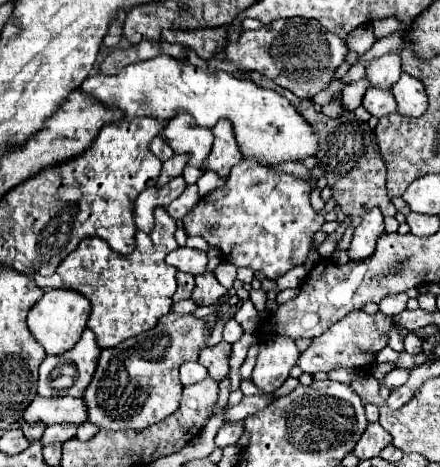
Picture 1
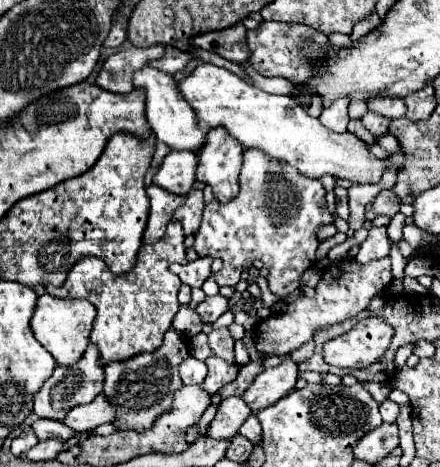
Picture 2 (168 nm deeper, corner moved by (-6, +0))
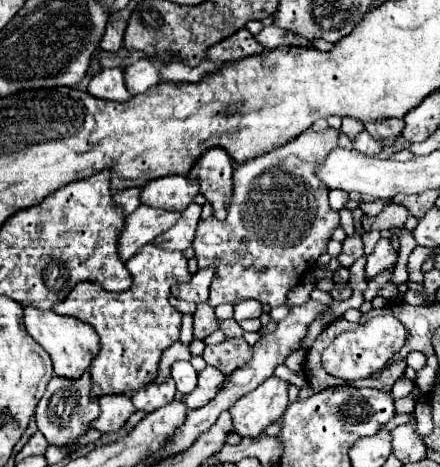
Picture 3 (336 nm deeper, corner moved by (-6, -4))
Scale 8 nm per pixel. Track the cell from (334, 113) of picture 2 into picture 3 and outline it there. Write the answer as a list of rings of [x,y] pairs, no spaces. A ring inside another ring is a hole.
[[[308,129],[298,139],[234,167],[234,197],[228,217],[224,221],[218,221],[216,217],[200,221],[192,241],[198,269],[216,269],[208,299],[210,307],[218,307],[222,303],[238,305],[246,299],[256,299],[270,307],[284,305],[288,291],[300,283],[304,273],[310,269],[310,263],[314,261],[316,265],[316,259],[326,253],[328,241],[334,229],[340,225],[340,215],[328,205],[328,187],[316,179],[316,163],[320,163],[320,159],[324,159],[324,155],[336,147],[338,135],[340,133],[336,129],[328,129],[326,133]]]

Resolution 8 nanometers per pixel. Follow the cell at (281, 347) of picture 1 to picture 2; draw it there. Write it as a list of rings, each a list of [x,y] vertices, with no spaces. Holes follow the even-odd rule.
[[[286,355],[278,367],[266,369],[254,379],[254,383],[244,393],[244,401],[252,407],[252,411],[260,411],[288,395],[288,391],[294,389],[296,379],[298,365],[290,355]]]

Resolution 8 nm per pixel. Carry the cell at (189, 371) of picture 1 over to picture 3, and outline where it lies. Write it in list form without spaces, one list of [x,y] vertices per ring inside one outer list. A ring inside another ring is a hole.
[[[176,361],[172,365],[172,379],[176,383],[176,389],[182,395],[188,395],[196,387],[196,369],[190,365],[190,361]]]

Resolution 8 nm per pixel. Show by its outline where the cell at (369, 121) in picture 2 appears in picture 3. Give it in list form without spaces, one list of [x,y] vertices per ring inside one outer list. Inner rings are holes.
[[[362,131],[356,135],[354,139],[354,149],[360,151],[362,155],[368,155],[368,157],[376,157],[380,151],[382,151],[382,145],[378,141],[374,141],[368,131]]]

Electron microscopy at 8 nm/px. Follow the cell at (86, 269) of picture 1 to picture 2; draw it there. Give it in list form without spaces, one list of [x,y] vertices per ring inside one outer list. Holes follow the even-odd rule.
[[[170,221],[164,237],[158,243],[146,243],[140,247],[136,267],[128,273],[114,275],[100,257],[84,257],[76,261],[76,265],[68,271],[68,277],[62,287],[44,287],[50,295],[62,299],[86,299],[96,307],[98,317],[94,319],[92,343],[98,345],[102,365],[160,347],[162,337],[180,307],[176,295],[182,283],[178,275],[174,275],[168,267],[170,263],[188,261],[182,241],[184,231],[180,223]]]

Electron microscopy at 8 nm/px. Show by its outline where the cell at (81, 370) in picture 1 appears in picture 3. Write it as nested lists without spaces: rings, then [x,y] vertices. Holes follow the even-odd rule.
[[[88,371],[76,381],[54,377],[48,383],[48,389],[36,407],[36,423],[50,445],[60,449],[76,445],[78,439],[90,429],[90,423],[98,419],[100,415],[98,399],[90,399],[90,389],[92,389],[92,383],[90,383]]]

